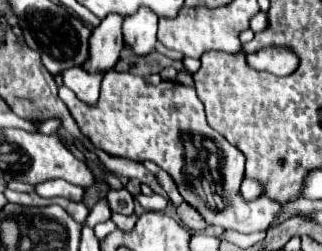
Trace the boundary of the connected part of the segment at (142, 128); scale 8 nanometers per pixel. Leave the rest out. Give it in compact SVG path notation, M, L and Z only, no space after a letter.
M110 70L102 80L100 100L96 104L84 104L66 86L60 88L60 98L82 130L82 136L88 138L94 148L100 148L110 156L156 162L174 178L182 198L194 206L208 224L222 226L226 230L232 228L244 234L260 230L266 232L276 212L282 208L278 202L270 202L268 198L252 202L240 198L246 158L208 126L204 106L196 96L194 86L178 82L160 82L158 86L150 86L140 76Z

